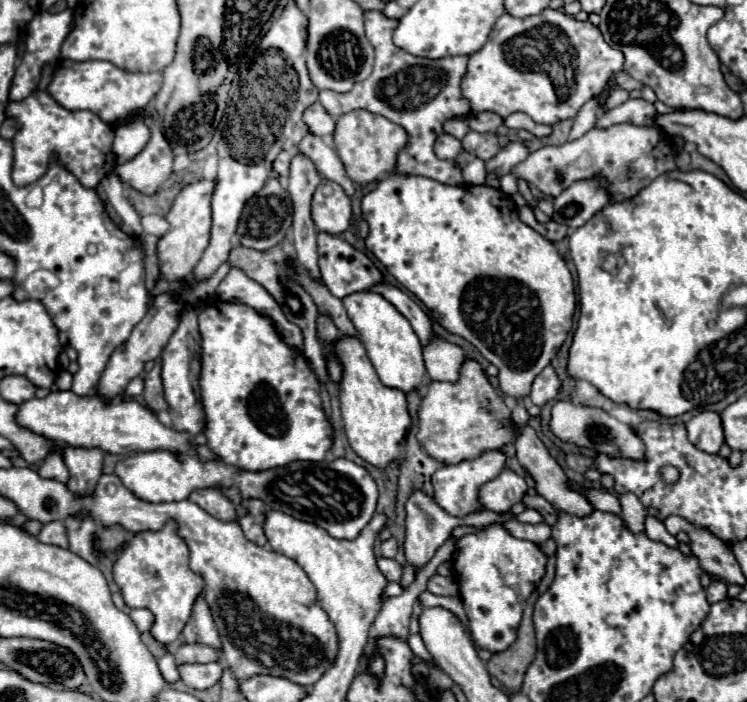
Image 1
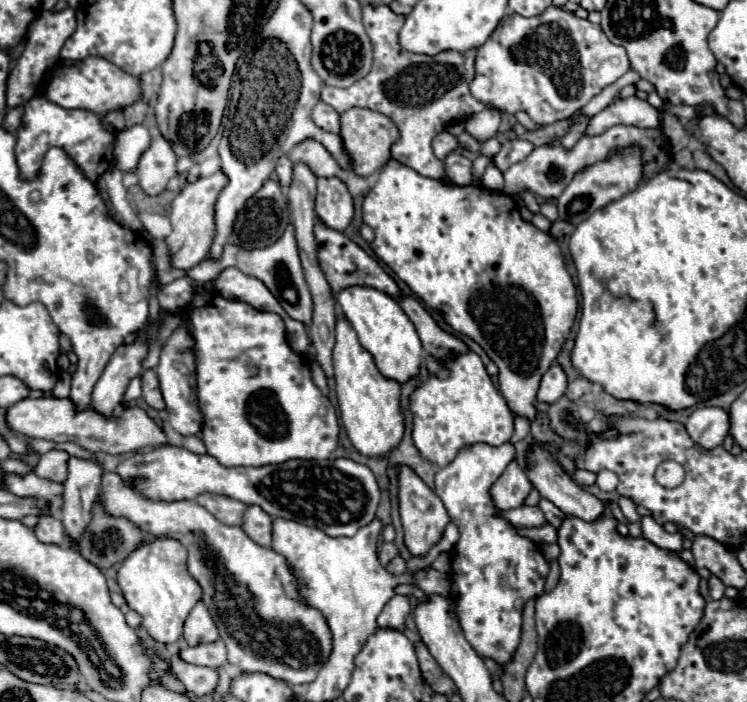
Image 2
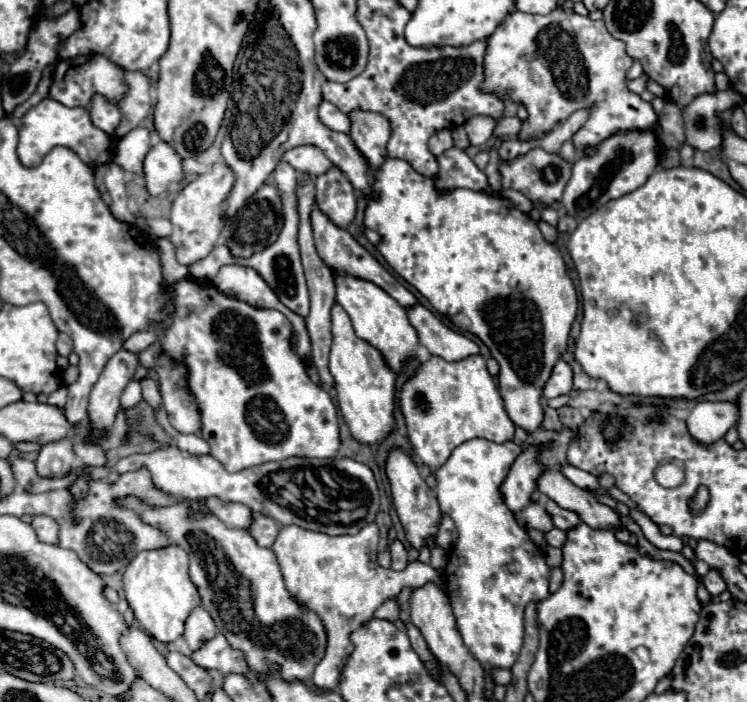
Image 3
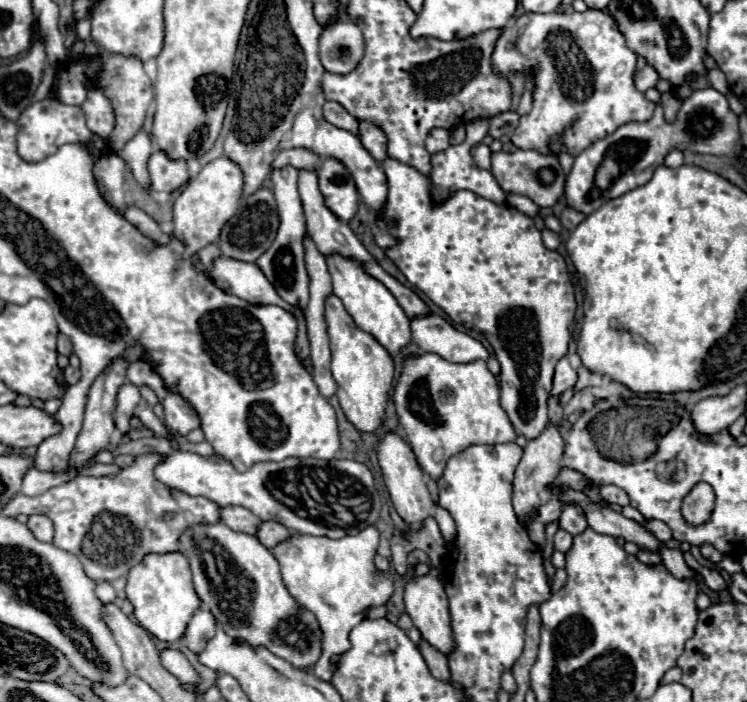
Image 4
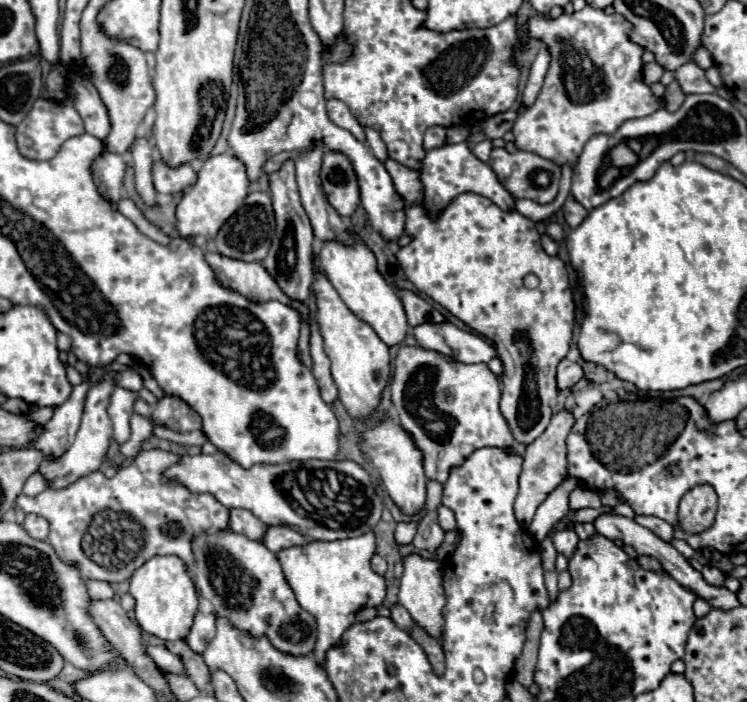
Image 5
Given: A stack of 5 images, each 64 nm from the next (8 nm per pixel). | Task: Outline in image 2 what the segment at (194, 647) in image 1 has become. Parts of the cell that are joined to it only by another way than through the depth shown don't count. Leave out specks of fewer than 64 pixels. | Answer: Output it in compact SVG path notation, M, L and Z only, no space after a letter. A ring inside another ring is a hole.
M220 638L214 642L208 642L208 644L200 644L196 648L186 648L180 652L180 656L186 662L198 664L198 666L208 666L208 668L220 668L220 666L228 664L226 646Z

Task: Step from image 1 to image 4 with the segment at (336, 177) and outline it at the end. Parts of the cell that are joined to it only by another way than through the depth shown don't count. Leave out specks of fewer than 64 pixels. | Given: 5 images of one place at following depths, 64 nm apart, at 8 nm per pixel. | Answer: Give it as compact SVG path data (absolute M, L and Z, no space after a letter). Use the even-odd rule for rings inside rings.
M292 148L292 150L282 150L274 162L272 168L284 168L284 166L296 166L296 168L318 168L318 156L314 152L308 152L306 148Z

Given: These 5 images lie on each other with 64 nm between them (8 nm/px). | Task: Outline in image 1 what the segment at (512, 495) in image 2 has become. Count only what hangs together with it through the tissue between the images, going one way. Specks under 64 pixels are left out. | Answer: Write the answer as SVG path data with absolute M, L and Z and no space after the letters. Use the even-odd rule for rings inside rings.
M506 468L502 474L480 488L480 504L484 510L508 512L514 504L518 504L528 490L524 476Z

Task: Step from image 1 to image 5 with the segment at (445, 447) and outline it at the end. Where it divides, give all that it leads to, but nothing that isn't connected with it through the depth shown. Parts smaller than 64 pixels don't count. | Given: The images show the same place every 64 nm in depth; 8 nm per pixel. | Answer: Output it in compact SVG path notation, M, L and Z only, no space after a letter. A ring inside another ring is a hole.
M402 344L388 388L400 424L412 432L416 446L424 452L428 480L444 484L450 470L462 466L464 458L478 448L514 447L517 443L498 408L500 382L486 364L462 364L436 350Z

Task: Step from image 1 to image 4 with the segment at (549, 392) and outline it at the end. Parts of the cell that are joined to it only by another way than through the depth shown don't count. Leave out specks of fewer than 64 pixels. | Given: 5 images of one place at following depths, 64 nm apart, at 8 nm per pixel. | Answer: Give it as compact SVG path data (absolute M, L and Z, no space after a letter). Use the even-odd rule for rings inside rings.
M562 358L562 360L556 364L556 374L554 374L554 388L552 388L552 394L558 396L558 394L562 394L564 390L572 388L572 386L576 384L576 380L574 380L576 374L578 374L578 372L574 372L574 368L570 366L570 362L568 362L566 358Z

